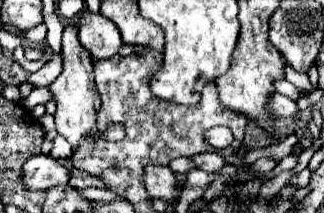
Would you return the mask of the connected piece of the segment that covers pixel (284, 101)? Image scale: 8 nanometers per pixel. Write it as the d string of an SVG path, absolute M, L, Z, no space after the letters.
M274 93L270 103L268 103L268 109L276 115L276 117L284 117L284 119L292 119L296 113L298 113L298 105L296 101L292 101L290 97L286 95L280 95L280 93Z

